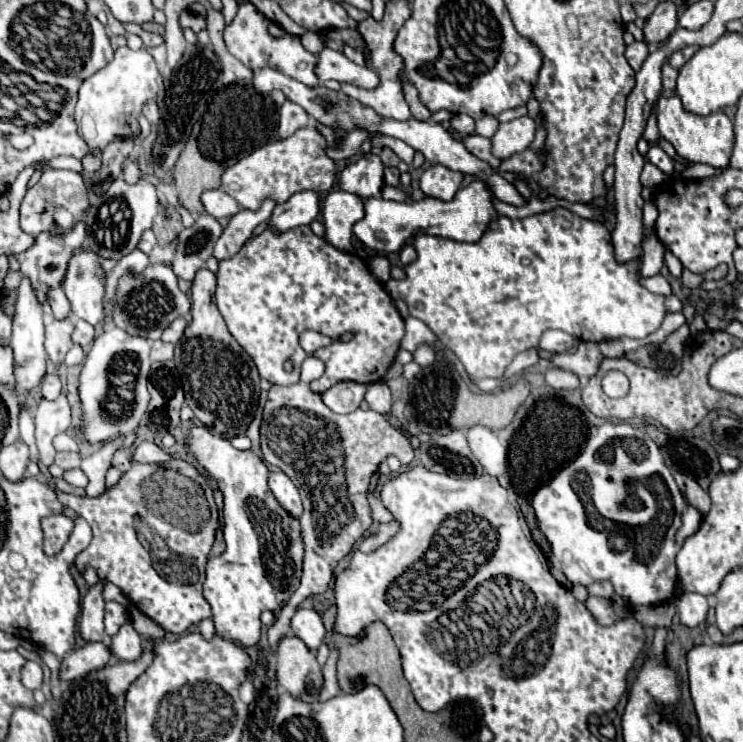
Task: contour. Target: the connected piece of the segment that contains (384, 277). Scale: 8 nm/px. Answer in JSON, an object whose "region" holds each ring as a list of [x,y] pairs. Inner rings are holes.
{"region":[[[376,254],[370,257],[370,267],[374,277],[379,280],[379,282],[387,282],[391,276],[389,276],[389,262],[385,256]]]}

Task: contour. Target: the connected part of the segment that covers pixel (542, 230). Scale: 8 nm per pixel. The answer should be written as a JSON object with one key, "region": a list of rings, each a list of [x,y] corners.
{"region":[[[553,208],[549,212],[543,214],[533,214],[521,220],[511,220],[507,216],[497,216],[491,220],[489,228],[483,232],[481,240],[475,244],[467,244],[467,242],[453,242],[449,238],[441,238],[441,236],[417,236],[413,242],[415,250],[417,250],[417,260],[411,264],[405,264],[405,278],[403,280],[389,280],[385,284],[385,290],[389,292],[391,298],[403,298],[405,304],[409,306],[411,316],[423,320],[445,344],[451,352],[455,352],[455,356],[461,360],[461,364],[465,366],[467,374],[471,378],[503,378],[505,368],[511,364],[511,360],[523,352],[529,350],[533,346],[539,346],[539,338],[545,330],[563,330],[579,340],[591,340],[591,342],[603,342],[609,338],[621,338],[621,336],[629,336],[629,338],[645,338],[651,332],[655,332],[661,326],[661,320],[665,318],[665,306],[663,306],[663,296],[653,294],[649,290],[645,290],[637,280],[639,280],[639,262],[629,262],[629,264],[617,264],[617,260],[613,258],[613,244],[611,244],[611,234],[609,230],[595,220],[585,220],[577,214],[573,214],[567,208]]]}

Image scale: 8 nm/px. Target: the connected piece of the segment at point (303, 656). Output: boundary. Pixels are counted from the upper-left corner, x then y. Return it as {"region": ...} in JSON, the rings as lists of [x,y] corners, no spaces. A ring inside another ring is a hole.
{"region":[[[285,636],[277,648],[277,682],[301,702],[317,702],[323,686],[321,666],[311,650],[293,636]]]}

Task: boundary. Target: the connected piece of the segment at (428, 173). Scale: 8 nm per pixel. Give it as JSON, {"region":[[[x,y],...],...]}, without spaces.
{"region":[[[433,164],[431,168],[423,172],[419,186],[425,192],[425,196],[449,202],[455,196],[455,192],[459,190],[461,180],[463,180],[463,174],[457,174],[445,166]]]}

